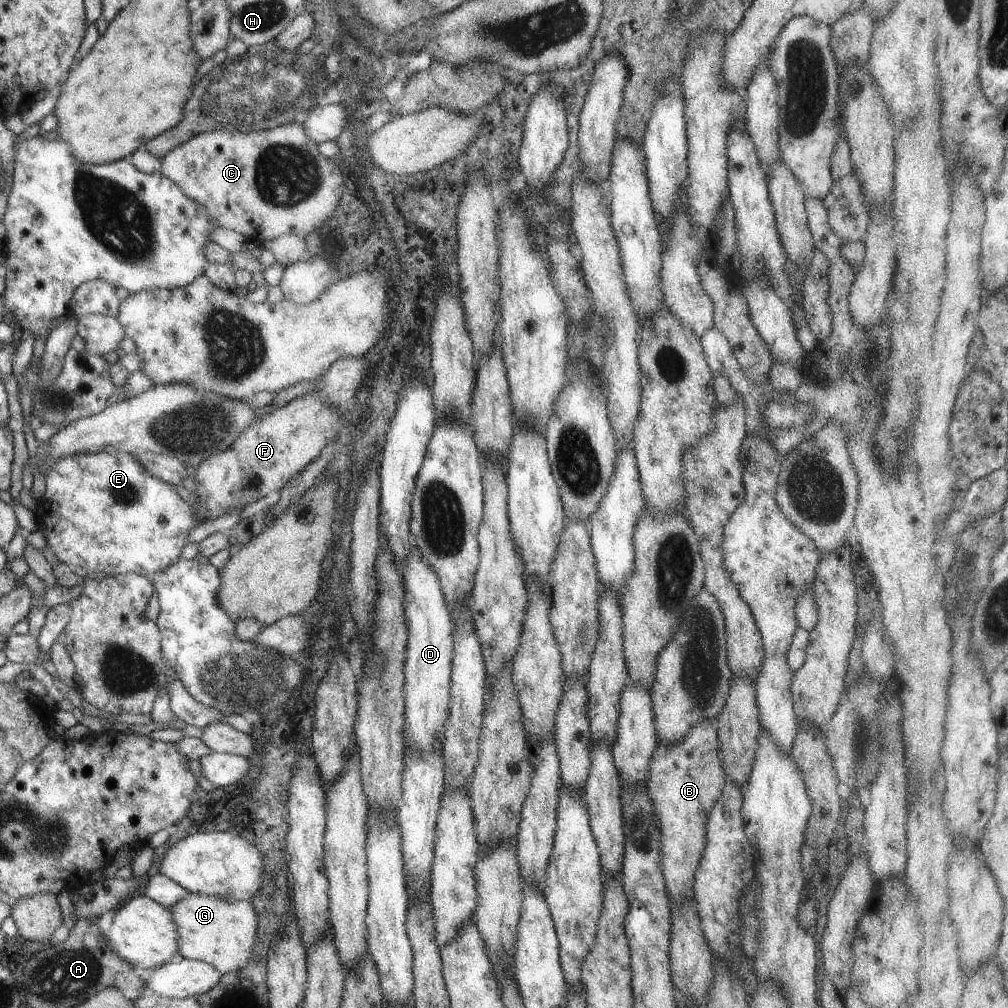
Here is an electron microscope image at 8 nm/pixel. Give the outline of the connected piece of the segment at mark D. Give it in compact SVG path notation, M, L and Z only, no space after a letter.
M413 546L404 560L402 572L402 587L404 588L404 619L406 620L407 642L405 643L405 658L403 661L404 683L403 693L403 726L402 738L419 751L433 749L432 741L439 733L443 738L442 730L448 719L450 666L452 659L452 622L448 615L438 578L433 569L421 558L420 551Z

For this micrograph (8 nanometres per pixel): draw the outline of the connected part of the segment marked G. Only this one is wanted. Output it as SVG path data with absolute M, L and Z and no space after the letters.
M189 893L167 910L176 926L179 957L206 962L221 974L247 966L258 928L258 916L251 902Z

